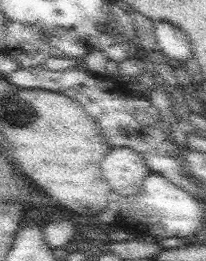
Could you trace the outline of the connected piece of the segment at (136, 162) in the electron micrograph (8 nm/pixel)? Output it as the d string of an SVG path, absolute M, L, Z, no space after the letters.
M113 148L101 162L101 174L113 192L127 198L143 190L143 182L151 174L151 168L141 152Z

